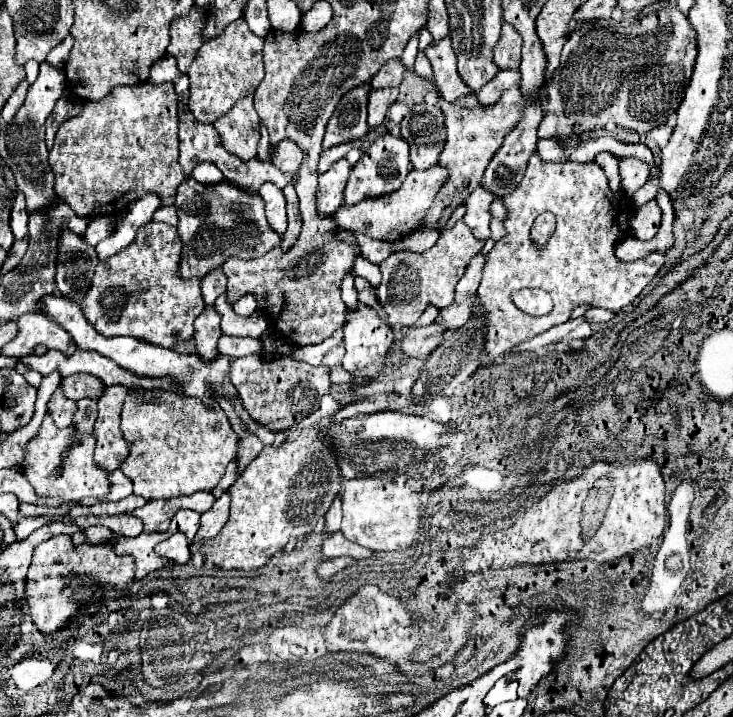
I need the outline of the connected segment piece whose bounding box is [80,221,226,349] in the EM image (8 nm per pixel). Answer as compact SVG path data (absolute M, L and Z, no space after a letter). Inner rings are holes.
M156 221L142 225L130 247L98 263L92 287L80 305L86 319L106 337L128 335L168 349L188 341L194 319L226 291L226 275L220 269L210 271L210 275L201 279L200 293L198 279L182 281L178 277L180 253L182 241L178 239L176 227Z

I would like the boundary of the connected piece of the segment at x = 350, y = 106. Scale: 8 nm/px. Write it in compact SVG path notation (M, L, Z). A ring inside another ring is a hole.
M370 85L354 87L340 99L338 109L334 111L326 127L324 149L354 139L362 139L370 131L366 123L366 103L368 103L370 89L372 89Z

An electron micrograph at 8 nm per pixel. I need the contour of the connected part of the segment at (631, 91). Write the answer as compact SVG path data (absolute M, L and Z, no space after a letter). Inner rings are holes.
M676 7L642 13L636 19L582 23L564 45L560 67L548 87L548 113L538 135L562 139L562 143L570 143L570 149L578 145L582 133L602 129L610 121L620 129L644 135L676 113L696 57L696 31Z

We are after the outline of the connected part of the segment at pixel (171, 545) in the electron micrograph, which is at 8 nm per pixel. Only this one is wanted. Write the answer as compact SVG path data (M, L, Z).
M182 533L172 535L170 539L166 539L164 543L158 545L158 555L168 561L174 561L178 565L186 565L190 561L190 549L188 549L186 537Z

